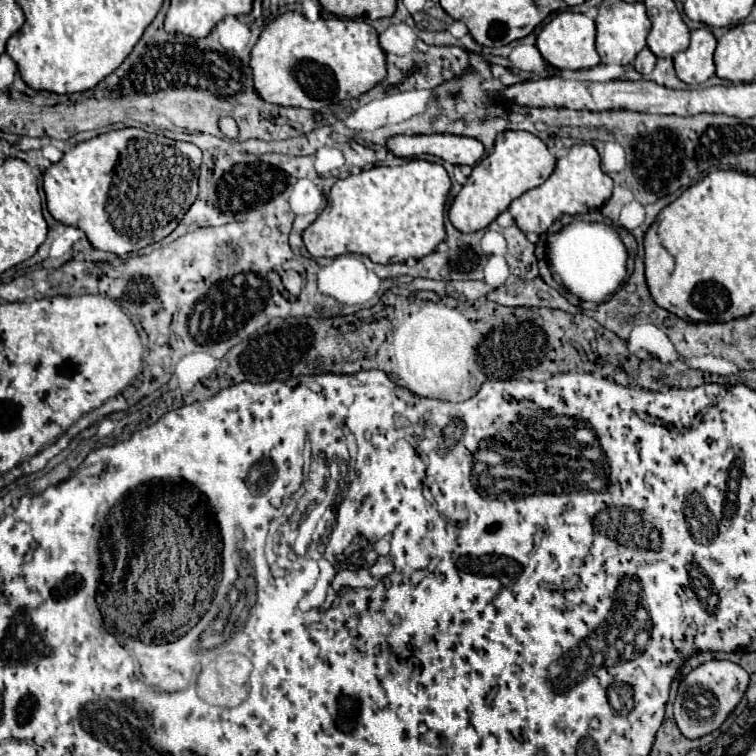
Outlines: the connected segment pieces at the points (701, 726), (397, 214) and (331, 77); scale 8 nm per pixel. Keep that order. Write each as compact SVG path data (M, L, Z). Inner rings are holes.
M706 661L700 667L692 669L678 687L678 695L674 701L674 719L678 729L688 737L688 739L698 739L706 733L712 733L714 729L718 729L724 719L728 717L728 713L740 703L740 699L746 693L748 687L748 673L732 663L732 661Z
M410 159L404 165L394 167L376 165L368 171L348 175L332 185L328 205L318 219L302 233L304 245L312 257L338 257L344 253L368 255L374 263L396 263L408 257L420 259L430 255L440 241L446 239L444 231L444 203L450 191L450 177L438 163L424 159Z
M300 13L274 19L252 49L250 61L258 95L276 105L322 109L344 99L360 97L386 77L386 55L372 25L354 19L308 21Z

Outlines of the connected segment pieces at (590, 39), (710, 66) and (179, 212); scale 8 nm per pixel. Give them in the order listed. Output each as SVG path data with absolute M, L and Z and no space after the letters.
M562 11L542 27L542 31L536 37L536 47L542 53L544 61L554 69L580 71L580 69L592 69L600 63L600 57L594 47L594 39L596 39L596 25L590 17L582 13Z
M708 29L692 31L692 39L686 51L674 55L676 75L688 85L702 85L714 75L714 55L716 39Z
M126 127L78 143L44 171L50 215L82 229L94 249L126 255L168 237L198 195L202 151L184 141Z

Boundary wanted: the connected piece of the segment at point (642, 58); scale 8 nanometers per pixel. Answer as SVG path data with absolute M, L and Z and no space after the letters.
M644 47L644 49L636 55L636 59L634 59L634 63L632 63L632 67L634 67L638 73L642 73L642 75L652 73L654 65L656 65L656 57L654 57L654 53L652 53L648 47Z

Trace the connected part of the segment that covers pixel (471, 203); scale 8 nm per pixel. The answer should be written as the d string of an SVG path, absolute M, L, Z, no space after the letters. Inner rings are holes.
M502 131L494 141L492 153L474 165L468 181L454 197L448 211L450 223L462 233L474 233L488 227L516 197L542 185L554 171L554 165L556 157L536 135L528 131Z

